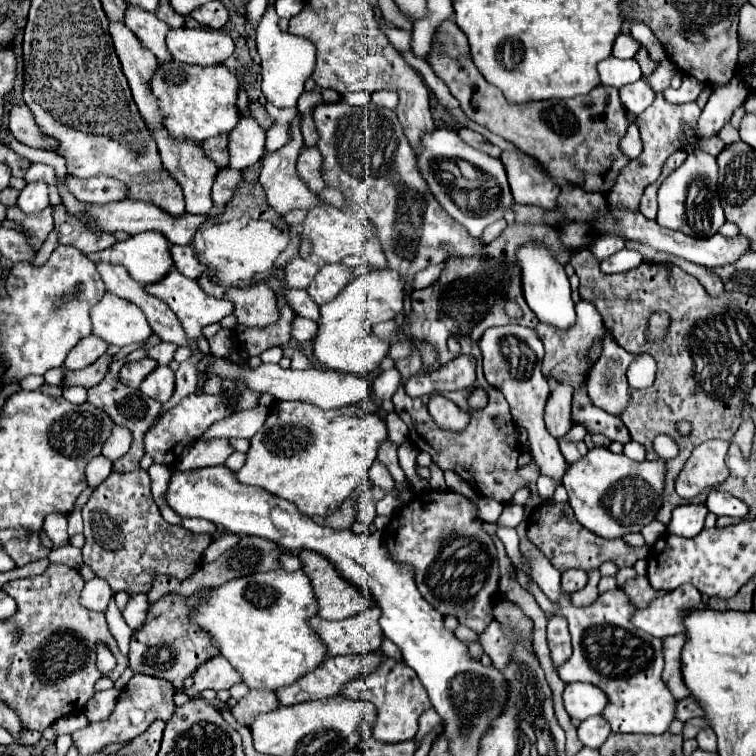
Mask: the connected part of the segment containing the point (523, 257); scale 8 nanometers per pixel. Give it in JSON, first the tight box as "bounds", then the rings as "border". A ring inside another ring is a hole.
{"bounds":[518,242,576,330],"border":[[[528,242],[518,250],[518,262],[522,268],[522,290],[524,298],[530,306],[530,310],[536,314],[536,318],[542,324],[554,326],[556,330],[568,330],[576,322],[576,312],[574,312],[574,300],[572,300],[572,290],[568,276],[564,272],[564,266],[552,258],[552,254],[546,250],[546,246]]]}

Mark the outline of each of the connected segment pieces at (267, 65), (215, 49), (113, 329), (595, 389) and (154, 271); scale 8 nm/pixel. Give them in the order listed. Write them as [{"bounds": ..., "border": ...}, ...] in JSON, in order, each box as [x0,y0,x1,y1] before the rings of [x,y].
[{"bounds":[256,6,316,108],"border":[[[270,6],[256,30],[256,42],[258,42],[258,54],[260,54],[260,64],[262,64],[262,92],[264,98],[270,100],[272,104],[286,108],[286,106],[296,106],[300,94],[304,92],[304,82],[312,76],[314,66],[316,66],[316,48],[310,40],[280,32],[278,28],[278,14]]]},{"bounds":[166,30,234,64],"border":[[[170,30],[166,46],[172,58],[186,64],[224,64],[234,52],[234,40],[228,34],[210,30]]]},{"bounds":[90,292,152,346],"border":[[[106,292],[102,300],[90,310],[94,334],[114,346],[144,344],[152,330],[146,316],[134,302],[128,302],[112,292]]]},{"bounds":[588,334,638,416],"border":[[[610,334],[604,338],[604,348],[600,360],[594,364],[588,376],[588,394],[592,402],[614,414],[620,416],[624,406],[628,404],[630,386],[626,382],[626,368],[636,360],[638,356],[628,354],[622,346],[614,342]]]},{"bounds":[90,232,174,284],"border":[[[158,232],[136,234],[124,242],[116,242],[114,248],[90,254],[90,260],[126,266],[130,276],[134,276],[140,284],[160,282],[174,266],[170,242]]]}]

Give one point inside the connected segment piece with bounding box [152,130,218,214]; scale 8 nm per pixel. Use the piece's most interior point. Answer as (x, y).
(195, 173)

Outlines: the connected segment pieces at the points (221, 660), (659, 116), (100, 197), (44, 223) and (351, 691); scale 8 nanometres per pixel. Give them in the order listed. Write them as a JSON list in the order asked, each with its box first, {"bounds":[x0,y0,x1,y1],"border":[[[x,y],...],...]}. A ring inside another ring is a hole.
[{"bounds":[186,656,242,698],"border":[[[216,656],[210,662],[204,662],[194,672],[194,686],[188,688],[186,694],[194,698],[206,688],[228,690],[228,688],[232,688],[238,682],[242,682],[242,676],[236,672],[236,668],[224,656]]]},{"bounds":[608,94,700,212],"border":[[[656,94],[656,100],[650,108],[646,108],[638,118],[636,118],[636,124],[640,128],[640,136],[642,136],[642,144],[644,144],[644,150],[642,154],[632,160],[628,166],[624,167],[624,170],[620,172],[616,184],[614,184],[614,190],[608,194],[608,204],[612,208],[624,208],[624,210],[630,210],[630,212],[638,212],[640,200],[642,194],[644,194],[644,188],[650,186],[652,182],[656,182],[656,178],[660,176],[660,168],[662,164],[666,162],[666,158],[680,150],[680,138],[686,138],[684,132],[682,132],[682,124],[688,122],[692,126],[692,130],[696,128],[696,122],[698,122],[698,116],[700,116],[700,108],[698,104],[668,104],[662,94]]]},{"bounds":[62,174,128,204],"border":[[[66,174],[66,178],[62,182],[80,202],[108,204],[108,202],[120,202],[120,200],[128,198],[128,186],[122,180],[102,176],[102,174],[86,178],[86,180],[72,178],[70,174]]]},{"bounds":[8,204,54,246],"border":[[[50,204],[44,210],[36,212],[36,214],[24,214],[16,206],[8,206],[8,220],[14,220],[14,222],[24,224],[26,230],[28,230],[28,234],[26,234],[28,242],[34,244],[34,246],[42,246],[42,242],[46,240],[46,236],[54,228],[52,212],[54,212],[54,208]]]},{"bounds":[342,656,430,742],"border":[[[386,656],[382,658],[382,664],[378,666],[376,672],[348,682],[342,688],[342,696],[356,698],[356,700],[368,700],[368,702],[376,704],[378,718],[372,728],[372,736],[378,738],[380,742],[412,740],[414,734],[418,732],[420,714],[430,708],[428,694],[426,694],[422,682],[418,682],[418,676],[414,674],[414,670],[410,670],[410,666],[396,662],[392,658],[386,658]]]}]

